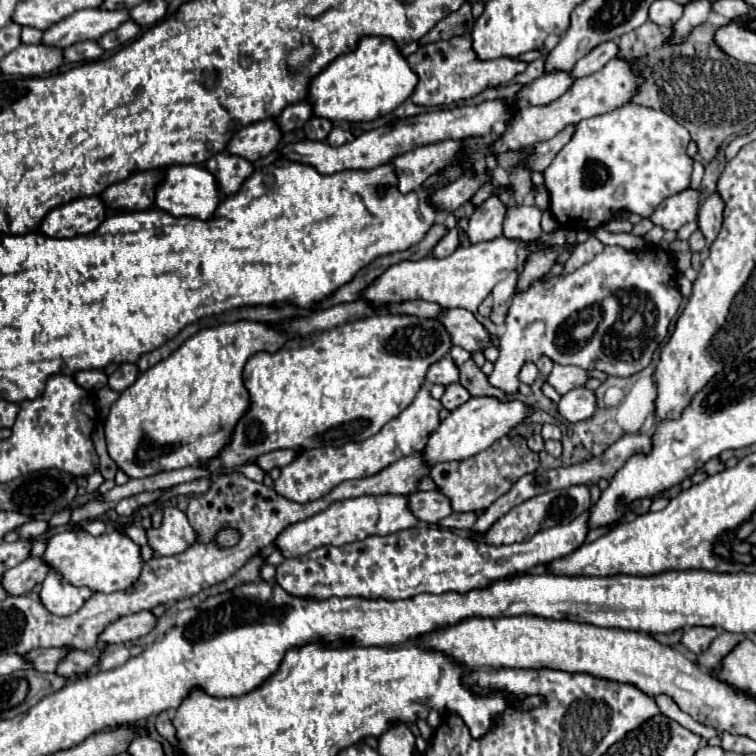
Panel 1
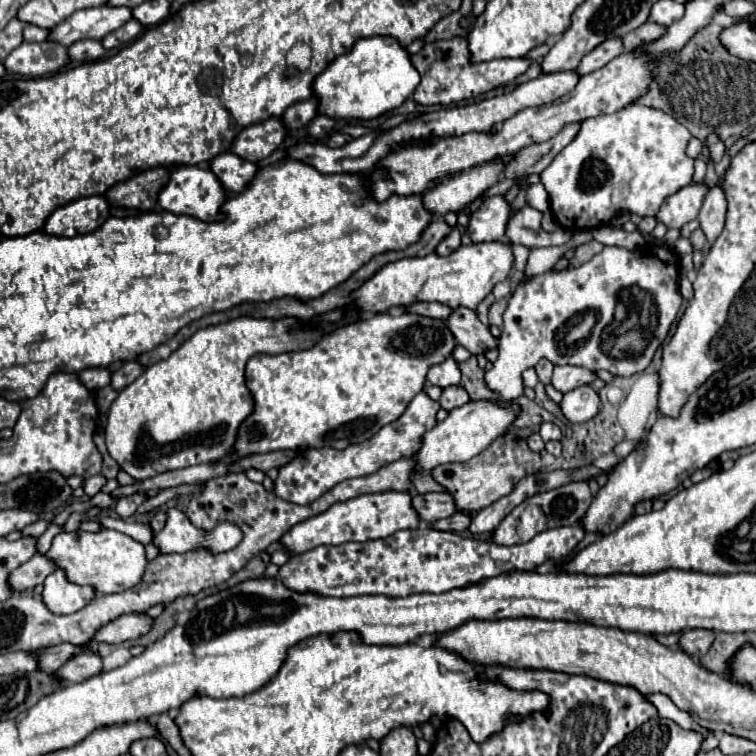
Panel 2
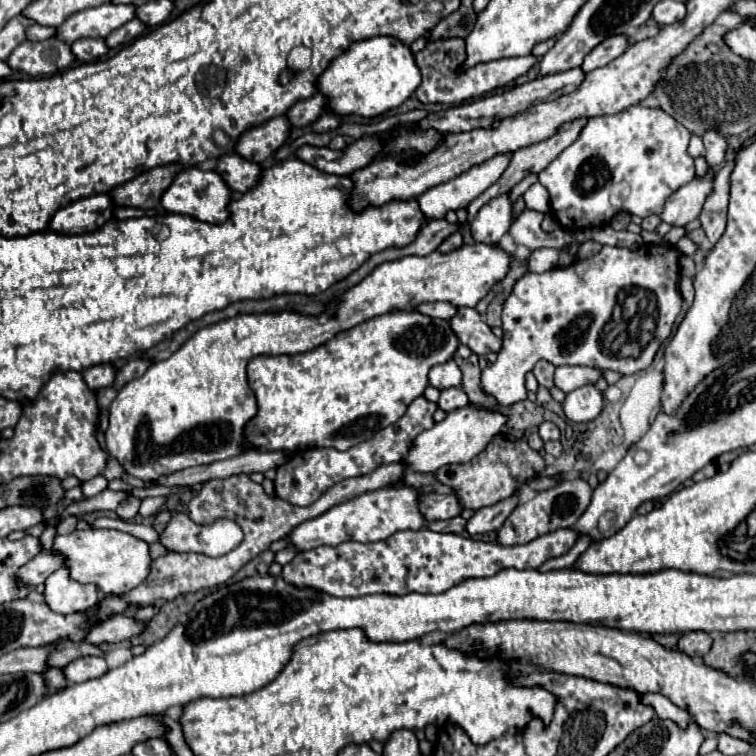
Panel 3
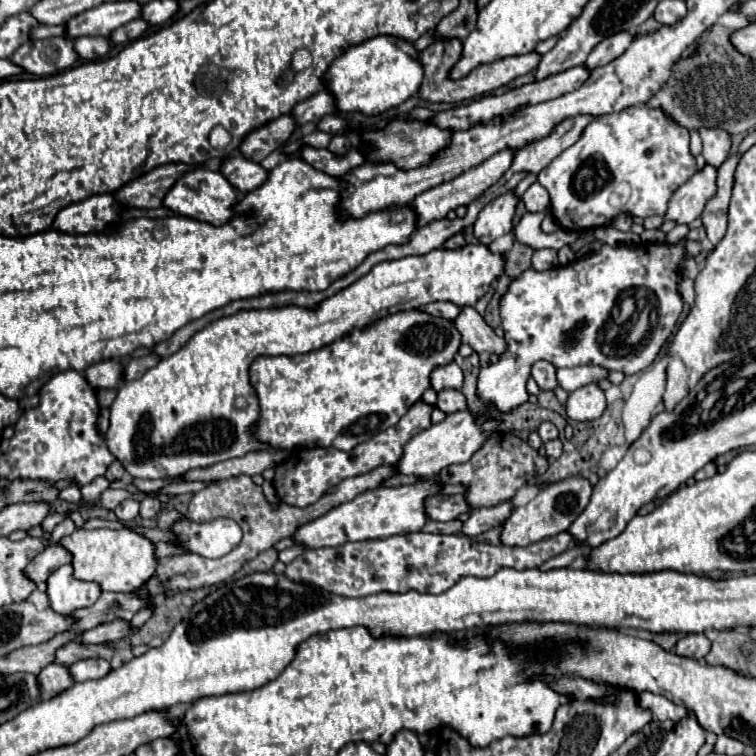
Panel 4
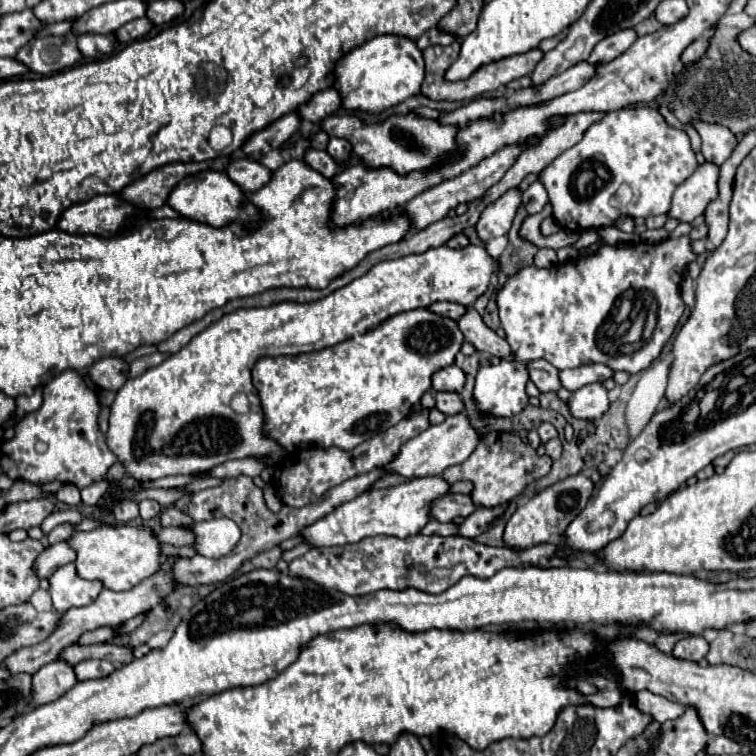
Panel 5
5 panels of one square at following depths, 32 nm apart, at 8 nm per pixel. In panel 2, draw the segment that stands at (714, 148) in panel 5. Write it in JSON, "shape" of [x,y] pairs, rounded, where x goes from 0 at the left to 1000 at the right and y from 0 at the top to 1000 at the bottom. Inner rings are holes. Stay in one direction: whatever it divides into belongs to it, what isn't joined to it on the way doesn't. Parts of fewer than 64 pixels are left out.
{"shape":[[[942,177],[942,180],[934,183],[934,196],[937,196],[937,212],[944,214],[944,217],[952,214],[955,206],[958,206],[958,201],[960,201],[958,188],[947,177]]]}

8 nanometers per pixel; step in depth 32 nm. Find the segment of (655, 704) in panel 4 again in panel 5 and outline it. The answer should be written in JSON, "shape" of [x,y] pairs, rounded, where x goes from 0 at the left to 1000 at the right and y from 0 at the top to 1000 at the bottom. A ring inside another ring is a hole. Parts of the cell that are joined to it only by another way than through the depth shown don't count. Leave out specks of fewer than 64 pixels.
{"shape":[[[847,913],[839,918],[839,929],[841,929],[841,937],[849,942],[849,944],[857,944],[862,947],[868,955],[881,955],[881,952],[889,952],[889,950],[897,950],[905,944],[905,937],[894,929],[886,929],[881,926],[878,921],[870,921],[870,918],[862,918],[857,913]]]}

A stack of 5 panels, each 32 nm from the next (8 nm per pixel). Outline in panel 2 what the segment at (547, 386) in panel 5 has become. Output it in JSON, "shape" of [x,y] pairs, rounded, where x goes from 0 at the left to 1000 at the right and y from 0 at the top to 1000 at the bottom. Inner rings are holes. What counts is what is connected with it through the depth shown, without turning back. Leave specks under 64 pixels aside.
{"shape":[[[714,476],[706,487],[709,487],[709,495],[712,495],[712,503],[714,503],[720,511],[725,511],[728,503],[730,503],[730,489],[733,489],[730,479],[725,479],[725,476]]]}

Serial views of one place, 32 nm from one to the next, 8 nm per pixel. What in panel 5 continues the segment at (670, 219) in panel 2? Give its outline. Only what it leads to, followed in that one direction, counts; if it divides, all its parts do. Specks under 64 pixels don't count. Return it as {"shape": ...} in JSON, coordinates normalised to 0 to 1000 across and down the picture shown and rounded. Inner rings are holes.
{"shape":[[[926,217],[921,228],[894,249],[884,286],[897,288],[902,294],[915,294],[921,286],[926,286],[934,278],[934,272],[950,262],[950,235],[950,217]]]}

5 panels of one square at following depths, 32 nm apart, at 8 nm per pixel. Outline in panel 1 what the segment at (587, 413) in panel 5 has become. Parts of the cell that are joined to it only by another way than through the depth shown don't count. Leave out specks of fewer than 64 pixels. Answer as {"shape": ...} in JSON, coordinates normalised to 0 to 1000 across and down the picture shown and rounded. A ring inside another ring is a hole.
{"shape":[[[767,511],[762,516],[754,516],[751,521],[743,524],[738,532],[738,545],[751,556],[751,558],[770,558],[786,550],[791,540],[791,526],[783,516]]]}

